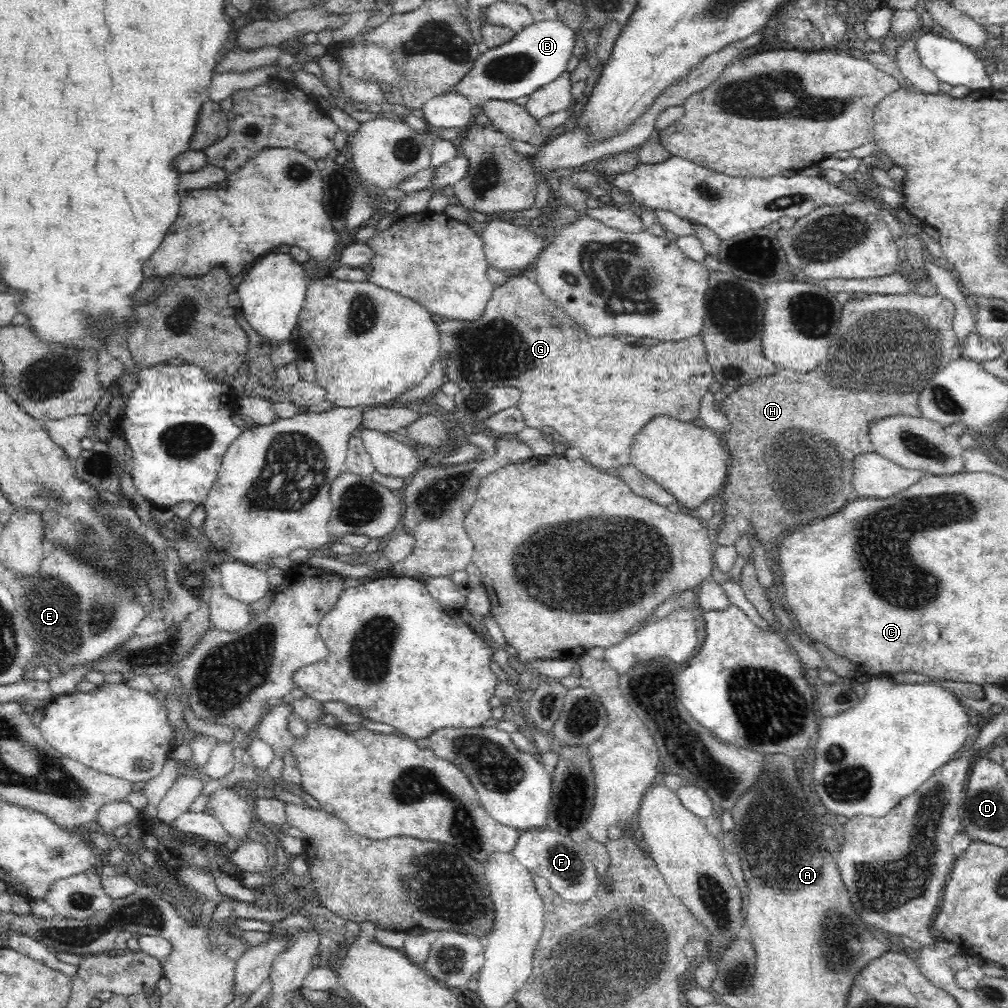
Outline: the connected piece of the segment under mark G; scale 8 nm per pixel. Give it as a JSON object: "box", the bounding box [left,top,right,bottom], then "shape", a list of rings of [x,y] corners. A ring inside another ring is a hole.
{"box":[438,276,713,474],"shape":[[[516,276],[510,278],[506,283],[496,286],[486,303],[484,314],[476,320],[452,320],[446,319],[438,325],[439,340],[441,346],[439,349],[438,359],[442,359],[446,379],[454,382],[462,389],[486,389],[488,387],[516,387],[520,391],[519,402],[517,403],[518,411],[522,413],[522,421],[524,426],[541,430],[544,426],[549,426],[558,432],[560,437],[564,439],[570,447],[576,448],[581,452],[581,456],[587,461],[594,463],[594,466],[606,471],[606,473],[617,474],[620,467],[630,464],[630,451],[635,438],[635,434],[650,421],[650,418],[663,414],[669,418],[684,422],[696,422],[698,419],[698,409],[700,408],[700,398],[707,393],[708,386],[713,383],[712,369],[708,365],[705,354],[705,344],[701,336],[695,335],[682,341],[665,341],[654,348],[646,349],[642,346],[629,346],[622,343],[618,337],[590,337],[586,330],[582,329],[577,322],[570,319],[562,308],[559,308],[555,302],[551,302],[547,298],[542,289],[536,282],[532,282],[526,276]]]}

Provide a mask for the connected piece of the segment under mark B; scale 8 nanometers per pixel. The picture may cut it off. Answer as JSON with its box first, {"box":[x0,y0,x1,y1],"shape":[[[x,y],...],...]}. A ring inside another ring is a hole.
{"box":[448,21,575,101],"shape":[[[555,21],[535,22],[496,48],[484,48],[469,72],[448,93],[460,93],[471,101],[514,101],[532,94],[564,72],[575,43],[574,31]]]}

